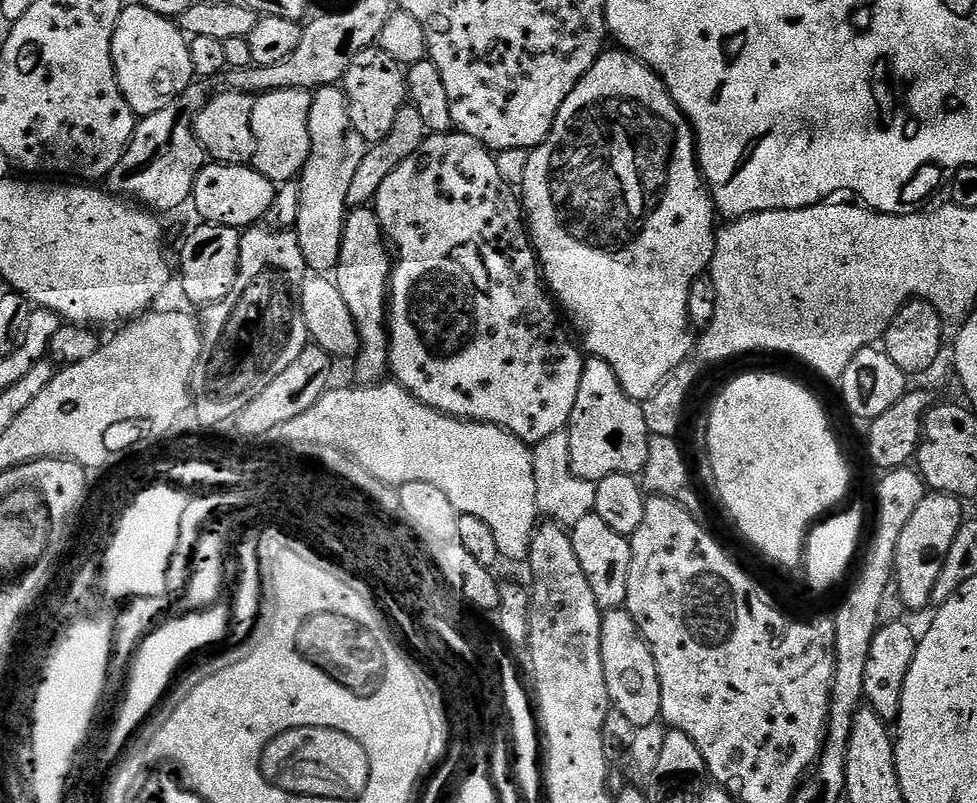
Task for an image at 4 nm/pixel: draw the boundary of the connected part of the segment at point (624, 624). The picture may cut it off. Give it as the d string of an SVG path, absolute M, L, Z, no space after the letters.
M608 610L603 613L604 621L600 631L602 642L602 670L606 678L606 690L611 707L616 708L632 723L633 729L650 726L661 719L660 714L660 683L658 682L658 670L648 648L644 635L638 630L634 618L626 610Z

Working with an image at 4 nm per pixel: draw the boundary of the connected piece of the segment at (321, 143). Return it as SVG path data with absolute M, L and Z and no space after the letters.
M343 87L318 88L312 92L308 130L310 154L298 174L300 205L294 231L309 273L332 274L340 261L344 222L350 211L346 204L350 182L366 151L366 141L354 130L354 122L350 122Z

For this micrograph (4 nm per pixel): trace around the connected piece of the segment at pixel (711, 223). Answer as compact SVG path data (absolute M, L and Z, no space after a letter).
M615 51L601 52L594 66L590 66L590 70L580 79L578 86L570 90L566 102L562 102L555 120L552 121L550 134L537 148L528 152L522 207L526 213L532 247L536 249L536 258L540 261L544 283L550 289L555 303L562 309L563 315L572 319L572 324L580 335L579 343L583 351L589 357L609 364L625 394L634 401L643 402L653 396L658 386L662 386L665 378L681 362L689 359L691 352L688 351L691 348L693 351L693 337L692 340L688 337L688 299L692 296L692 283L703 272L705 275L712 263L712 255L716 249L718 213L708 185L704 182L704 175L696 163L696 142L692 129L680 108L672 101L672 96L652 69L629 52Z

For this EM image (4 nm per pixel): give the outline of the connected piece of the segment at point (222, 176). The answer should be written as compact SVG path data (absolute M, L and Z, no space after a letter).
M208 162L194 178L190 204L196 207L201 221L247 230L265 219L277 189L270 178L248 164Z

